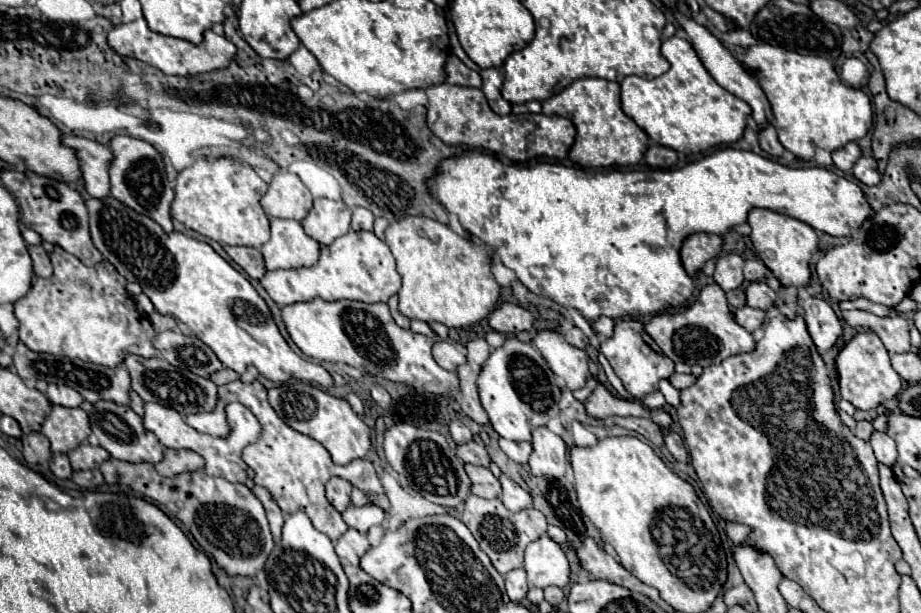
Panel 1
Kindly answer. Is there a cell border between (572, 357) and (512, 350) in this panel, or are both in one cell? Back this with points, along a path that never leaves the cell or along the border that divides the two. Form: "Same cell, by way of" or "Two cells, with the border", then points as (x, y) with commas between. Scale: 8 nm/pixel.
Two cells, with the border (532, 342), (532, 344), (543, 354), (544, 360), (549, 364), (549, 367), (553, 370), (553, 373), (557, 376), (557, 379), (559, 379), (560, 381)

